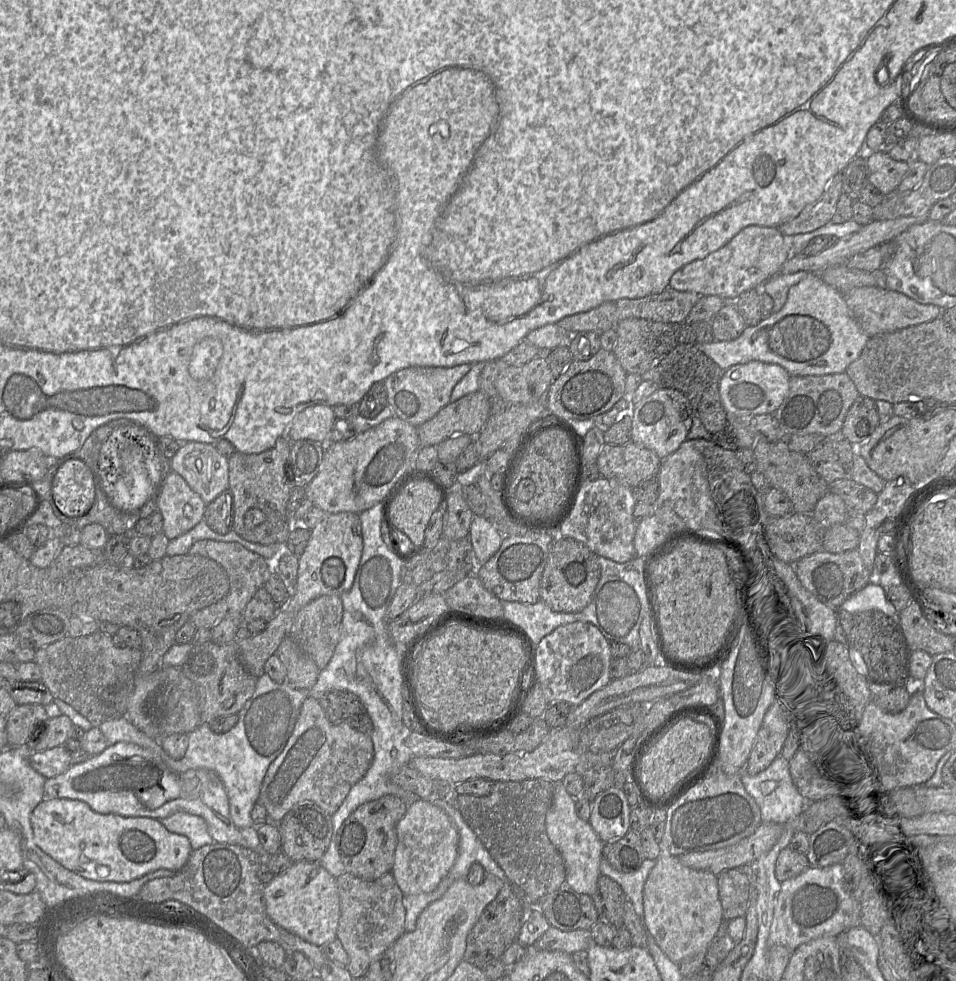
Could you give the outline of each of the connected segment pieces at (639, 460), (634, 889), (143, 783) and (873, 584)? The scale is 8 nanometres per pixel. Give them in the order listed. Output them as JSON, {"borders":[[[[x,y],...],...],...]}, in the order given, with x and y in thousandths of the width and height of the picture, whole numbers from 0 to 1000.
{"borders":[[[[658,451],[651,455],[632,453],[623,474],[633,488],[644,488],[659,497],[671,490],[685,487],[691,468],[681,459]]],[[[630,873],[627,884],[629,892],[638,894],[649,901],[653,910],[655,911],[655,916],[662,920],[664,929],[673,940],[674,945],[673,905],[679,890],[685,881],[686,877],[675,875],[671,883],[665,888],[652,890],[641,885]]],[[[122,756],[92,776],[74,780],[67,788],[48,794],[48,813],[81,814],[105,830],[169,835],[184,828],[211,833],[225,858],[252,861],[253,851],[241,832],[240,817],[229,791],[209,783],[186,787],[177,783],[155,764],[134,756]]],[[[915,590],[887,609],[877,622],[893,626],[909,621],[921,621],[931,629],[939,629],[940,626],[928,611],[927,600]]]]}

